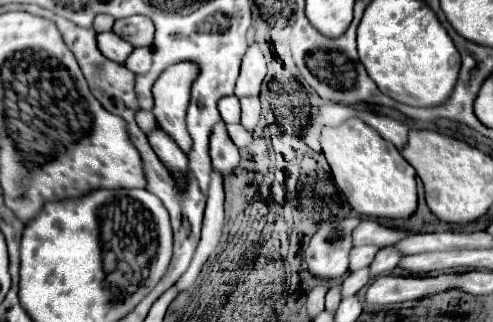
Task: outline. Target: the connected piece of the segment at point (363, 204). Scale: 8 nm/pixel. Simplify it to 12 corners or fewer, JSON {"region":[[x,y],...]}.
{"region":[[360,118],[320,144],[358,214],[418,206],[416,170]]}

